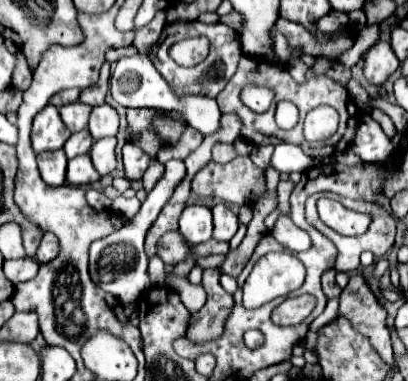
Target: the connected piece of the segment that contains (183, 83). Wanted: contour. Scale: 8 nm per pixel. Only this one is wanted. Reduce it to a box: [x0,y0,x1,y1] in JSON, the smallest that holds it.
[151,21,243,97]

